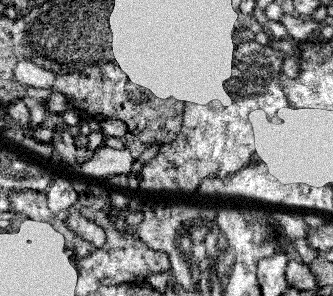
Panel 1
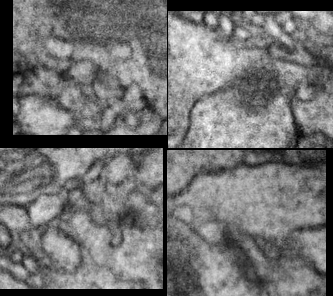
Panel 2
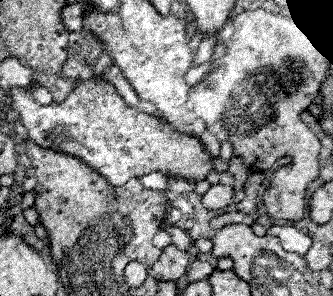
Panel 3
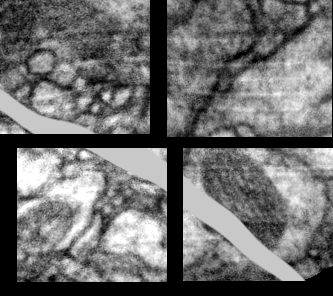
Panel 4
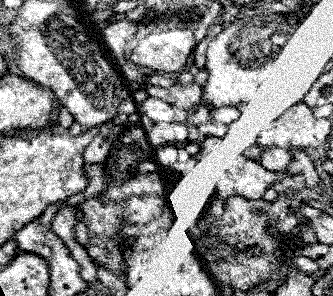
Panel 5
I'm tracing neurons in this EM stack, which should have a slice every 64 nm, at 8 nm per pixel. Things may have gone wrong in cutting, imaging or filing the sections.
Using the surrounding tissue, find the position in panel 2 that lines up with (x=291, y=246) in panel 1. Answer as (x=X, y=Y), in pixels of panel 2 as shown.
(x=262, y=288)

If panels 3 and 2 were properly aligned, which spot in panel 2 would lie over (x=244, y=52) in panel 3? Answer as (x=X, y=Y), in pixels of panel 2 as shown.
(x=225, y=277)

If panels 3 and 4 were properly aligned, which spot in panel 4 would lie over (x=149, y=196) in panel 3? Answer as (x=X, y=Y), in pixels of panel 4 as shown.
(x=126, y=70)

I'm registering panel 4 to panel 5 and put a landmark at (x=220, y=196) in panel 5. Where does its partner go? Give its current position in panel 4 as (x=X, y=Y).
(x=84, y=77)

